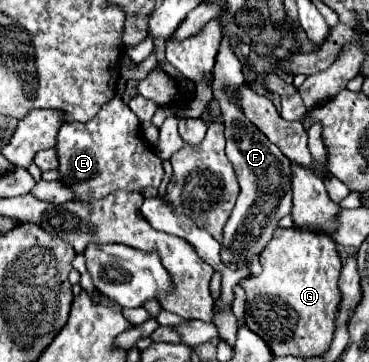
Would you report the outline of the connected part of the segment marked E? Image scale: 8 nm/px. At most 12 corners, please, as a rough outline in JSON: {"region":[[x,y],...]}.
{"region":[[120,96],[66,122],[60,182],[84,204],[158,188],[162,160]]}

